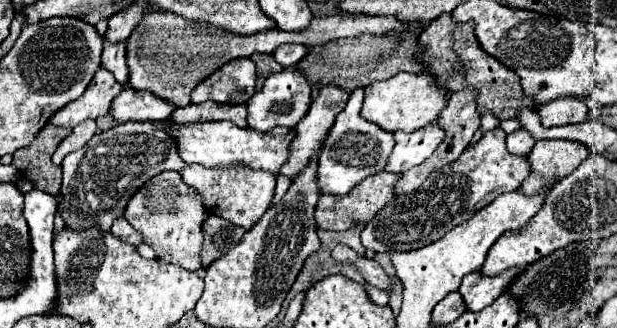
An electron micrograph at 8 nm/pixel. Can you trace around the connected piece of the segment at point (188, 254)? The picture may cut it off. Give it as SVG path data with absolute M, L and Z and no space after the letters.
M161 172L153 176L153 180L145 182L125 206L123 216L135 230L143 234L145 244L149 244L157 252L159 260L177 264L191 272L199 272L199 254L203 244L201 224L207 218L207 212L201 204L201 196L197 194L197 190L183 184L179 172Z

